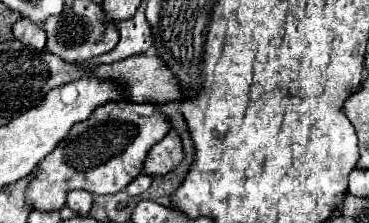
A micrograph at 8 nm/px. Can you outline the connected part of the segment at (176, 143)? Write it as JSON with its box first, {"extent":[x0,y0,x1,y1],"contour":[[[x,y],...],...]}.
{"extent":[144,129,184,177],"contour":[[[172,129],[162,141],[154,145],[154,149],[148,151],[148,157],[144,159],[144,173],[148,173],[150,177],[166,175],[182,161],[182,155],[184,153],[182,153],[180,137]]]}

